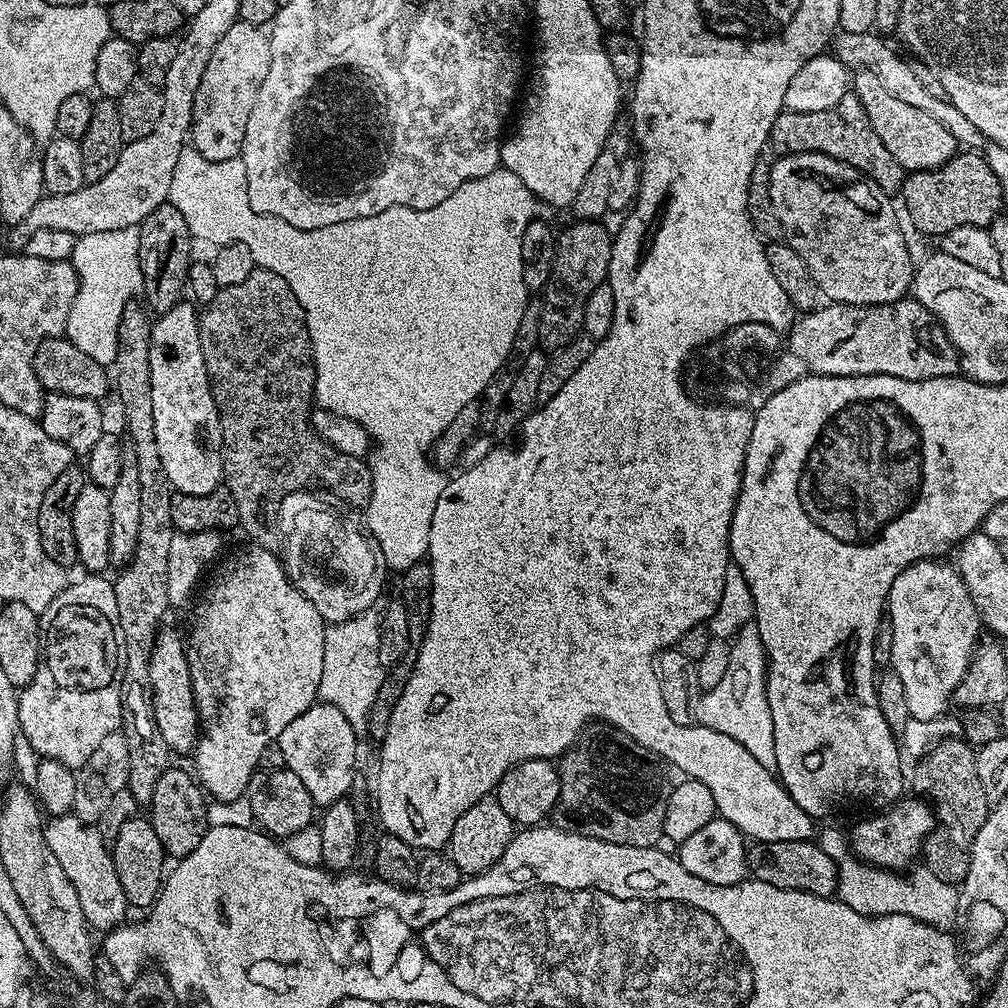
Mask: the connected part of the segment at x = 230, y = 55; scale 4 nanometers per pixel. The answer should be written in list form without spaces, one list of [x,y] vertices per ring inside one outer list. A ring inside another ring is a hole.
[[[237,22],[222,34],[220,41],[206,62],[202,82],[198,82],[198,94],[194,94],[194,114],[190,144],[210,162],[235,160],[246,134],[246,122],[250,110],[254,110],[254,98],[270,74],[269,33],[255,24]]]

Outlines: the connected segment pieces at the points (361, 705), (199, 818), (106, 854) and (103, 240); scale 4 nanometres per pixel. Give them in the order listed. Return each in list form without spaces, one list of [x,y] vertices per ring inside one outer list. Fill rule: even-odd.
[[[369,610],[352,620],[324,629],[322,678],[318,696],[323,703],[334,706],[334,710],[342,710],[342,714],[346,714],[346,722],[350,722],[357,734],[367,729],[370,706],[374,706],[378,686],[382,686],[386,675],[380,661],[381,617],[374,613]]]
[[[169,766],[162,774],[162,778],[158,778],[158,786],[154,786],[150,805],[154,834],[158,834],[165,853],[173,858],[190,855],[198,847],[198,842],[202,842],[210,827],[209,801],[206,799],[206,793],[200,787],[197,777],[191,771],[188,772],[183,772],[176,766]]]
[[[75,814],[53,816],[44,824],[46,846],[54,850],[54,858],[58,858],[66,878],[78,893],[78,902],[82,902],[82,914],[93,929],[111,930],[125,923],[130,905],[122,890],[122,882],[118,882],[118,870],[114,870],[114,862],[109,845],[98,834],[98,830],[90,824],[84,824]]]
[[[126,226],[126,230],[102,230],[77,239],[71,264],[78,274],[78,294],[70,306],[66,339],[82,354],[90,354],[94,362],[111,366],[118,350],[118,326],[122,310],[133,303],[132,296],[144,287],[140,269],[140,230]]]

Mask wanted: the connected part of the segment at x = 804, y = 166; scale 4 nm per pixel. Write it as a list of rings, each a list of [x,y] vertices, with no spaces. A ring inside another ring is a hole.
[[[789,152],[780,154],[772,160],[769,170],[769,202],[772,204],[772,210],[781,223],[784,231],[783,239],[805,264],[808,271],[808,279],[813,285],[820,287],[819,295],[824,295],[825,301],[833,304],[853,304],[854,306],[870,306],[871,304],[892,304],[895,300],[905,299],[909,295],[912,287],[912,277],[914,275],[914,259],[908,253],[908,244],[904,241],[904,232],[900,229],[900,220],[896,217],[896,208],[892,205],[893,197],[889,193],[883,192],[880,187],[857,175],[854,166],[844,164],[840,160],[830,158],[826,154],[817,152]]]

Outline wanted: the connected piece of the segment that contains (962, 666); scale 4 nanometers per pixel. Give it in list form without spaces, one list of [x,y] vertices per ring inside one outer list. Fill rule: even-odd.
[[[936,558],[920,560],[902,570],[890,586],[886,605],[886,618],[890,622],[894,638],[890,668],[898,674],[898,678],[902,678],[902,686],[906,690],[906,706],[910,706],[912,720],[916,722],[936,720],[947,710],[948,704],[950,708],[954,690],[958,682],[962,682],[968,663],[972,660],[972,653],[976,651],[976,645],[982,635],[980,615],[976,613],[963,578],[953,565],[951,568],[944,563],[948,562],[941,562]]]

